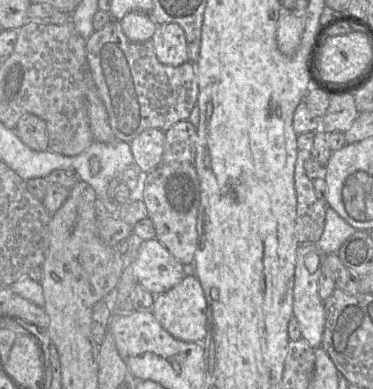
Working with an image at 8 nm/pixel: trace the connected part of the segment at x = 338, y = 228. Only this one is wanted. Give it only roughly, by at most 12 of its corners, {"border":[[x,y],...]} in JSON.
{"border":[[327,206],[324,230],[316,244],[337,253],[357,229]]}

